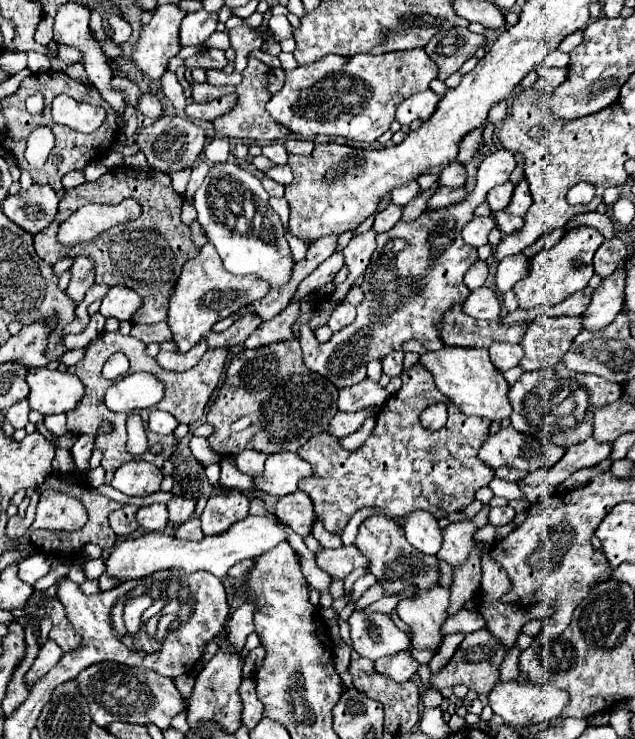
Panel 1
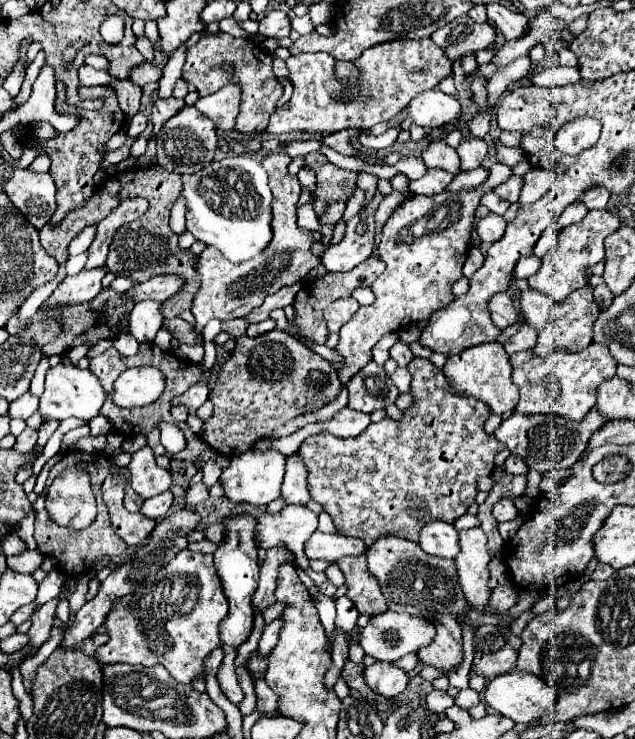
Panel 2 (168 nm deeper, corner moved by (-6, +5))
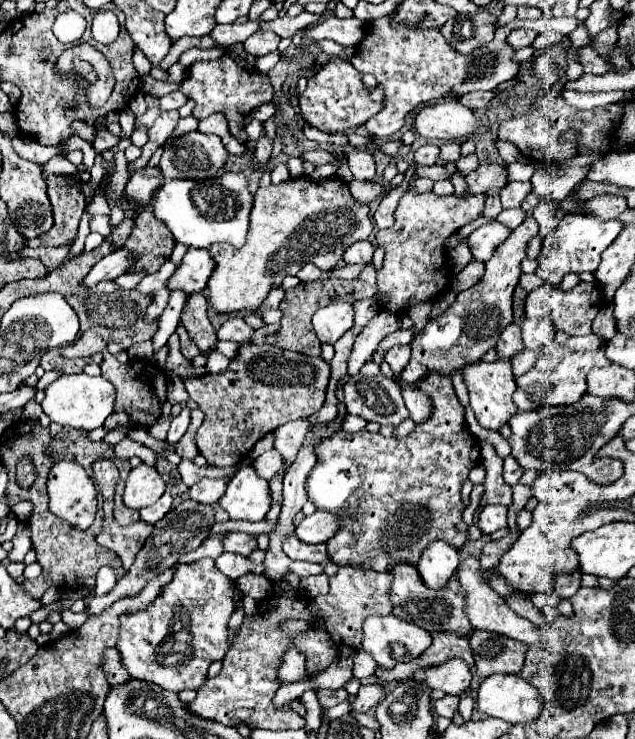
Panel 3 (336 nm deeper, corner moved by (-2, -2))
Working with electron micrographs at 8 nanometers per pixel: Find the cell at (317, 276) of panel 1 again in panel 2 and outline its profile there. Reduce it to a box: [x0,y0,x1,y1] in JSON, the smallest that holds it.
[322,189,384,272]

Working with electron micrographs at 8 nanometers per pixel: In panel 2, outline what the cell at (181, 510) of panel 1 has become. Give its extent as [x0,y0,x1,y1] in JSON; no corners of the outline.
[186,482,208,504]

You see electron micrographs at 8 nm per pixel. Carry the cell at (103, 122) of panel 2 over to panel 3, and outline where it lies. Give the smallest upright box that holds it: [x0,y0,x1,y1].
[26,175,86,247]

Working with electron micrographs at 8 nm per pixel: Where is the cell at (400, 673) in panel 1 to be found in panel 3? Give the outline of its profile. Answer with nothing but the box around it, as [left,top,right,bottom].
[352,683,386,713]

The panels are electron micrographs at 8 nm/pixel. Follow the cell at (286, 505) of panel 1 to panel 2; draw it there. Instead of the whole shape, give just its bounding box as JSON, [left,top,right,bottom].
[282,452,310,504]

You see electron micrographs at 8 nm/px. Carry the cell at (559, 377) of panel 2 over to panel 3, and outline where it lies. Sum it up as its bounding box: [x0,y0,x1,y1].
[514,335,612,413]

